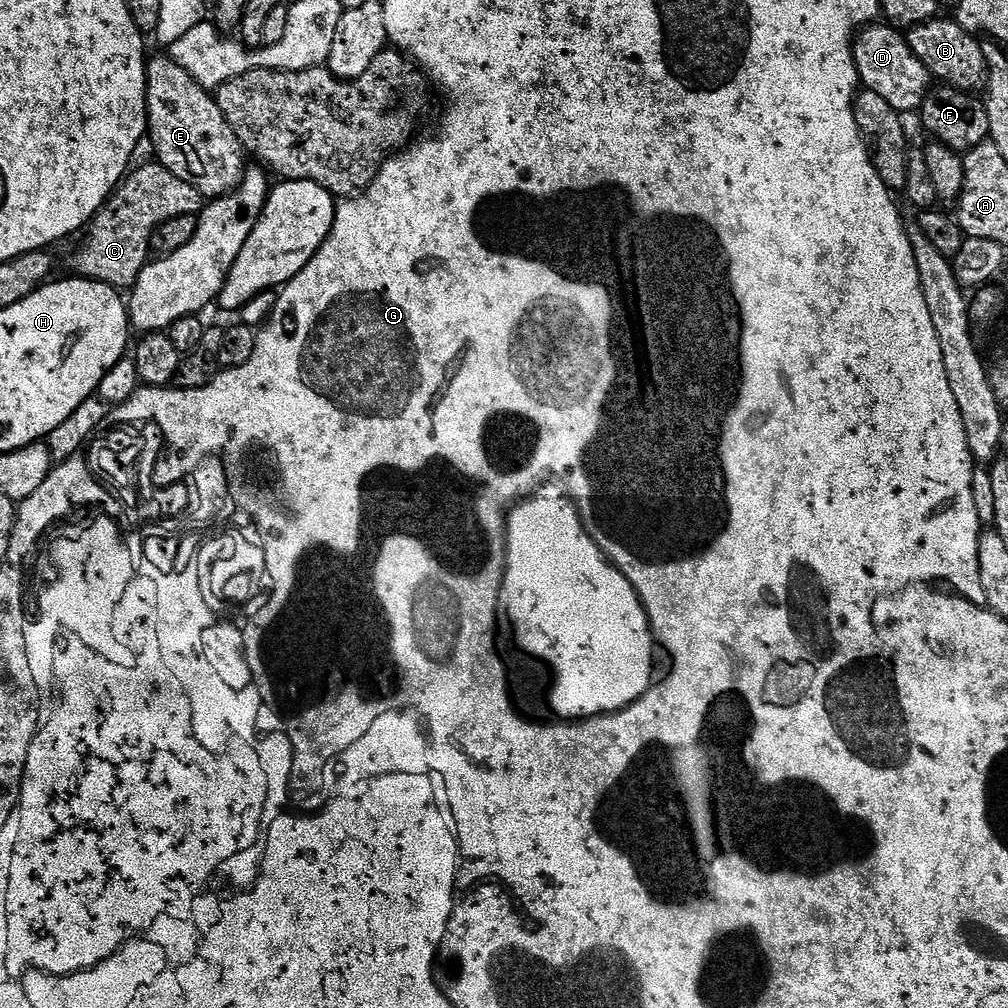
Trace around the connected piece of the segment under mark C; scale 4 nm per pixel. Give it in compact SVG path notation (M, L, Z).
M158 162L151 163L136 173L133 171L125 175L108 203L92 217L86 228L88 237L84 245L72 256L77 277L97 280L117 290L131 289L144 265L149 263L148 243L156 227L179 216L195 217L201 211L202 197L198 189L190 186L190 182L182 182L182 178L170 174L170 170Z

